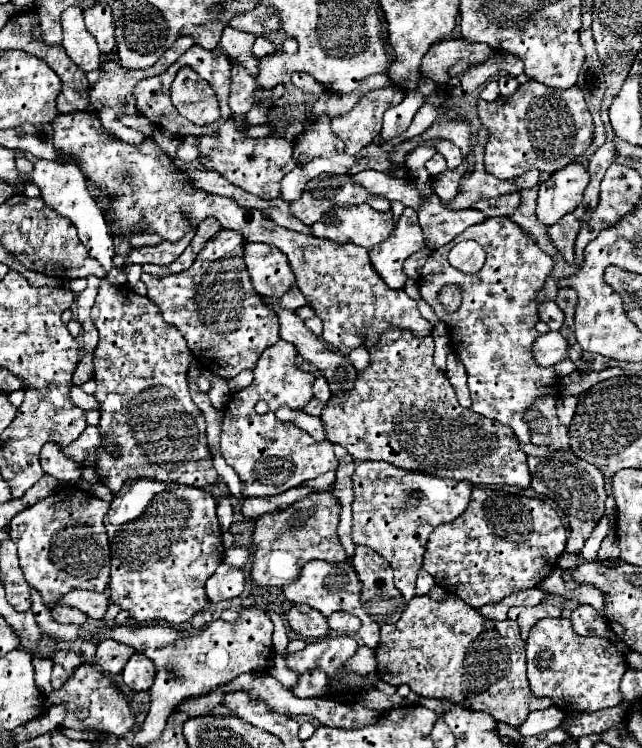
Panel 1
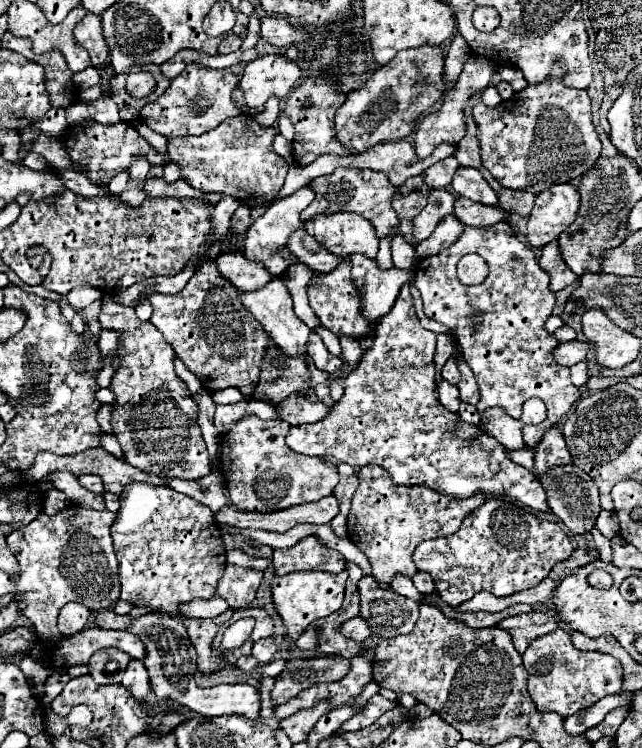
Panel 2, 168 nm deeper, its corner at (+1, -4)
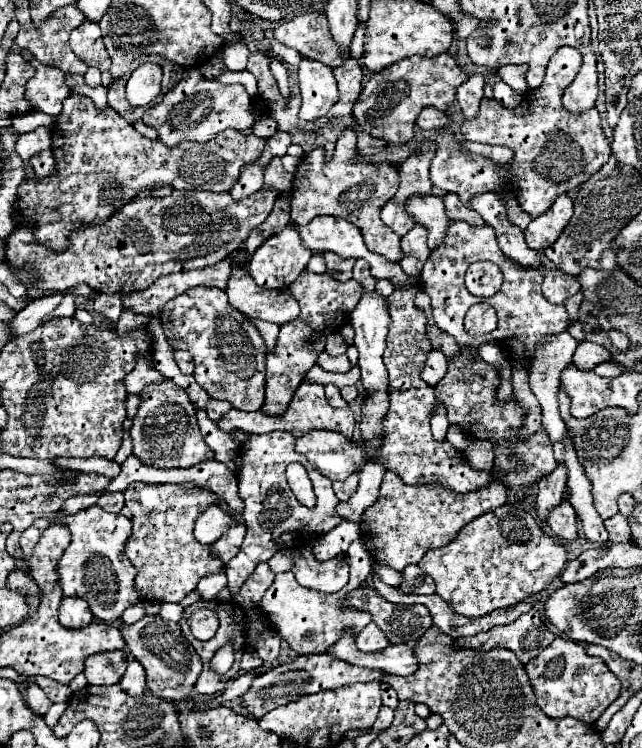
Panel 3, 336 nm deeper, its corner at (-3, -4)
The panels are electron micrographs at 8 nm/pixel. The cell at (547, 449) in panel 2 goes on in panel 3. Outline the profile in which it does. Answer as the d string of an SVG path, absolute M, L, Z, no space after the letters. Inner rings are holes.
M557 465L557 469L539 481L539 493L537 493L537 517L539 523L547 523L549 519L549 509L557 507L563 499L563 489L567 485L567 469L563 465Z

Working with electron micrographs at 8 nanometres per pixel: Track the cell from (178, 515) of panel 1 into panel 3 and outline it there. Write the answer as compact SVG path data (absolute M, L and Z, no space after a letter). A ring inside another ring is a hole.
M131 483L125 489L125 505L133 511L133 535L127 541L125 555L137 567L135 589L145 603L179 603L189 595L201 577L223 571L223 563L211 555L209 545L193 539L193 525L201 511L215 503L215 493L207 489L183 489L179 485Z

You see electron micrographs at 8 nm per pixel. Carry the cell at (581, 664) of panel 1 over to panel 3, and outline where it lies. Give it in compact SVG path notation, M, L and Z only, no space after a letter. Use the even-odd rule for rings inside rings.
M557 637L541 655L525 665L535 691L537 707L549 717L573 717L593 725L601 713L621 695L621 681L609 671L605 661L589 657L581 643Z

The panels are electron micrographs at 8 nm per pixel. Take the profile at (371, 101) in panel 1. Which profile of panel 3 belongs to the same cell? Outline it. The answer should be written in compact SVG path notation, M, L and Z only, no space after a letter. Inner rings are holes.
M443 53L439 57L413 55L389 65L389 69L383 69L369 79L369 83L361 91L357 105L353 107L355 121L373 137L385 139L389 143L407 143L413 137L415 121L421 109L433 105L435 109L451 115L457 87L467 79L469 75L455 63L449 53Z

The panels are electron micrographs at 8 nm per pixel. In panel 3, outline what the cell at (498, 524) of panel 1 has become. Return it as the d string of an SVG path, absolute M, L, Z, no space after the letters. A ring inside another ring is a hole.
M503 505L467 523L451 543L429 549L419 567L433 577L437 595L465 617L485 617L487 613L511 607L547 587L567 565L567 551L547 537L537 519L521 507Z

